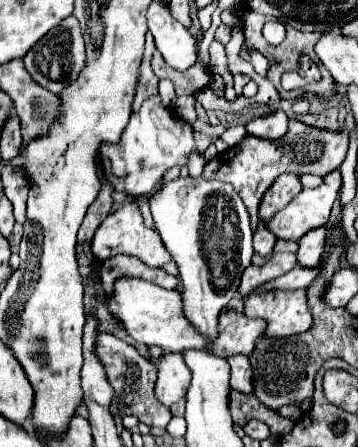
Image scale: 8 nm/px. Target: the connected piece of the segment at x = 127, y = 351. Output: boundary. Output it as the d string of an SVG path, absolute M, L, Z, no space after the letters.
M98 332L96 344L94 344L94 354L104 364L108 382L114 388L114 400L110 404L110 414L114 418L136 416L138 420L142 420L148 426L166 428L166 424L170 422L170 410L154 398L156 366L150 360L146 360L142 354L138 354L138 350L134 346L116 338L110 332Z

